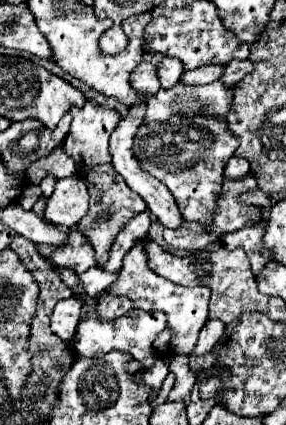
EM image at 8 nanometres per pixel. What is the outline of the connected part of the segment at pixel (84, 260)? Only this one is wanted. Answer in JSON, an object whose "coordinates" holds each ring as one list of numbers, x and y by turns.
{"coordinates":[[71,230,69,240,65,244,51,246,51,254,49,254,49,244,37,244,37,252,43,258,51,258,53,264,75,268,75,272,79,272,79,274,83,274,87,268,95,266,91,242,79,230]]}

